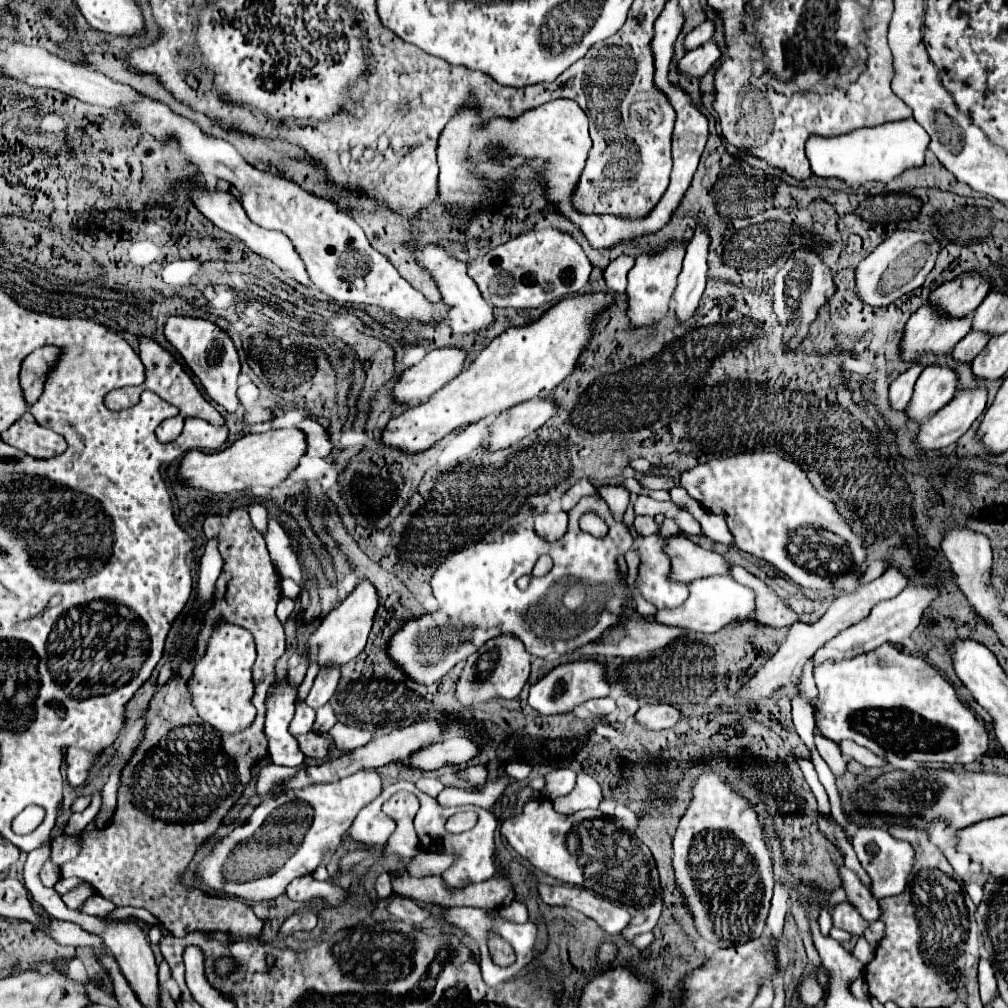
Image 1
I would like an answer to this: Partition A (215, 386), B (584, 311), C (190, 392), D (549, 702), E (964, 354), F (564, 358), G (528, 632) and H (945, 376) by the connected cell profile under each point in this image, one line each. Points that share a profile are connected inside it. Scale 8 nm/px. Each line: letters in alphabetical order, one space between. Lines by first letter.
A
B F
C
D
E
G
H

